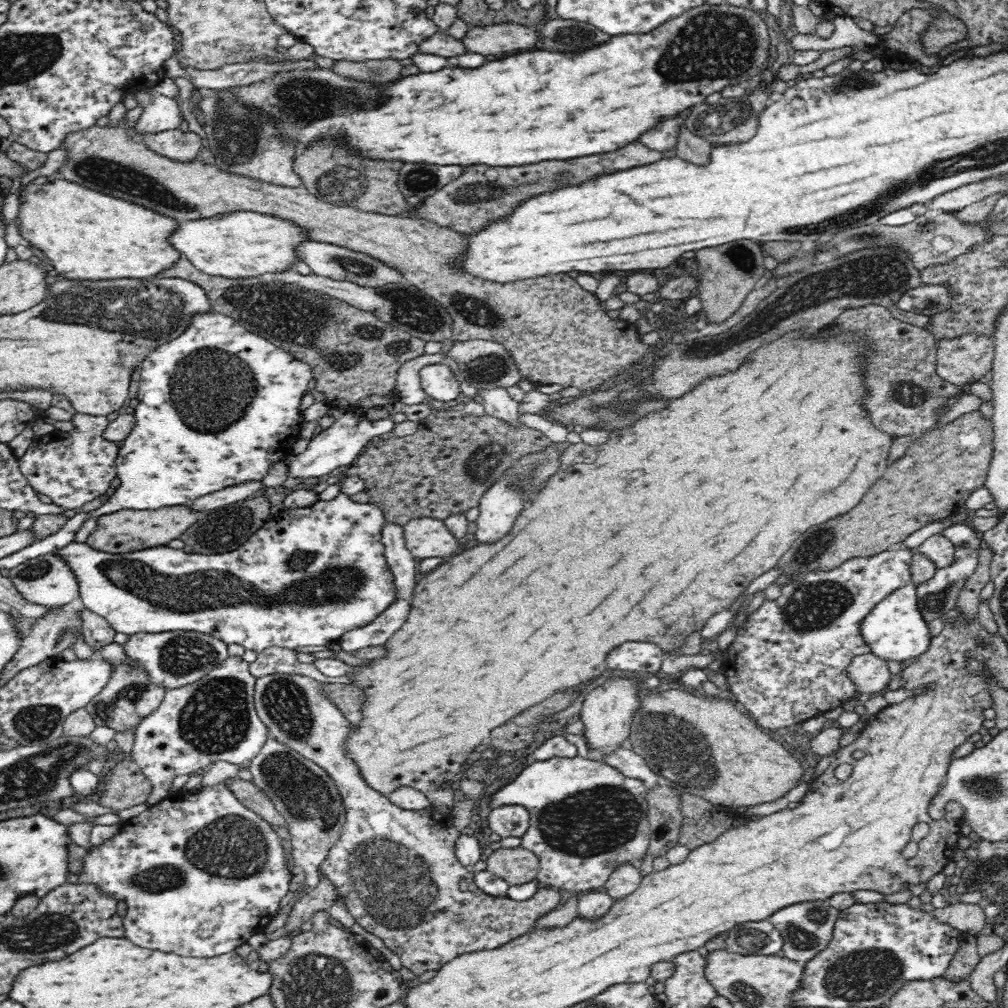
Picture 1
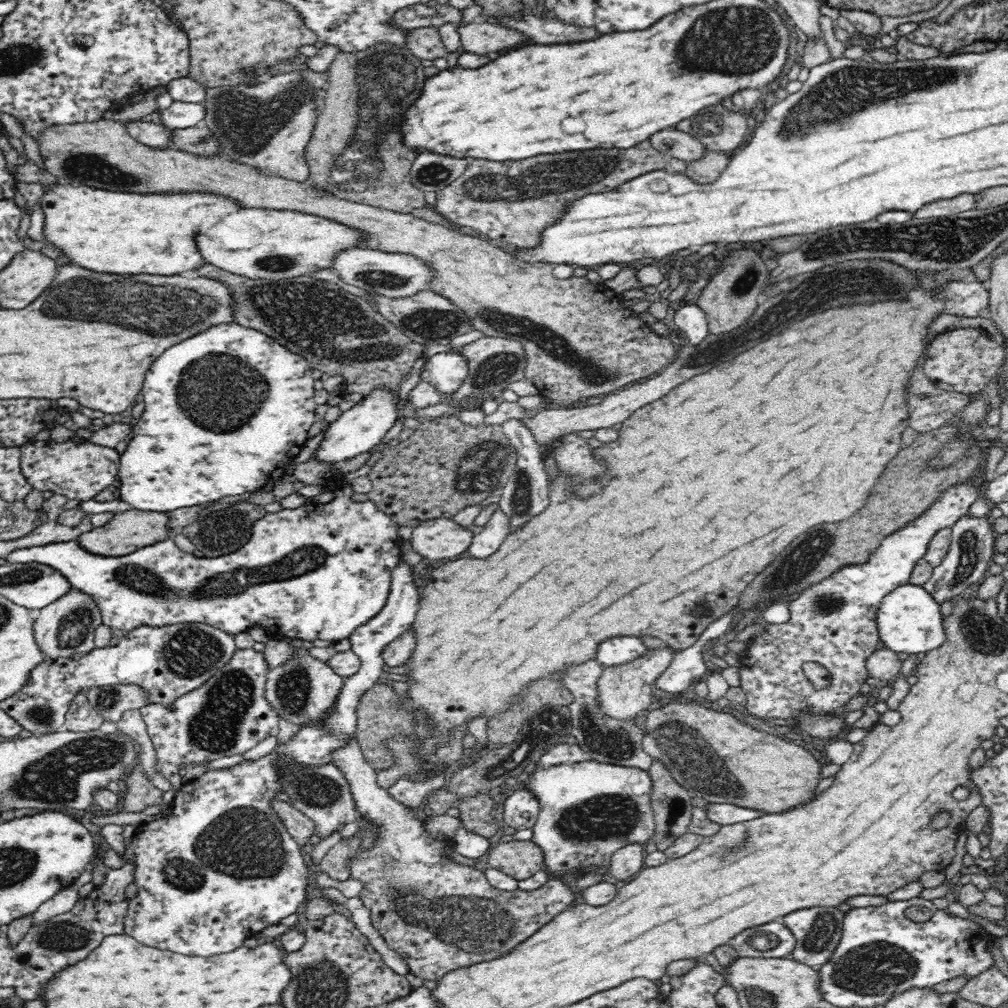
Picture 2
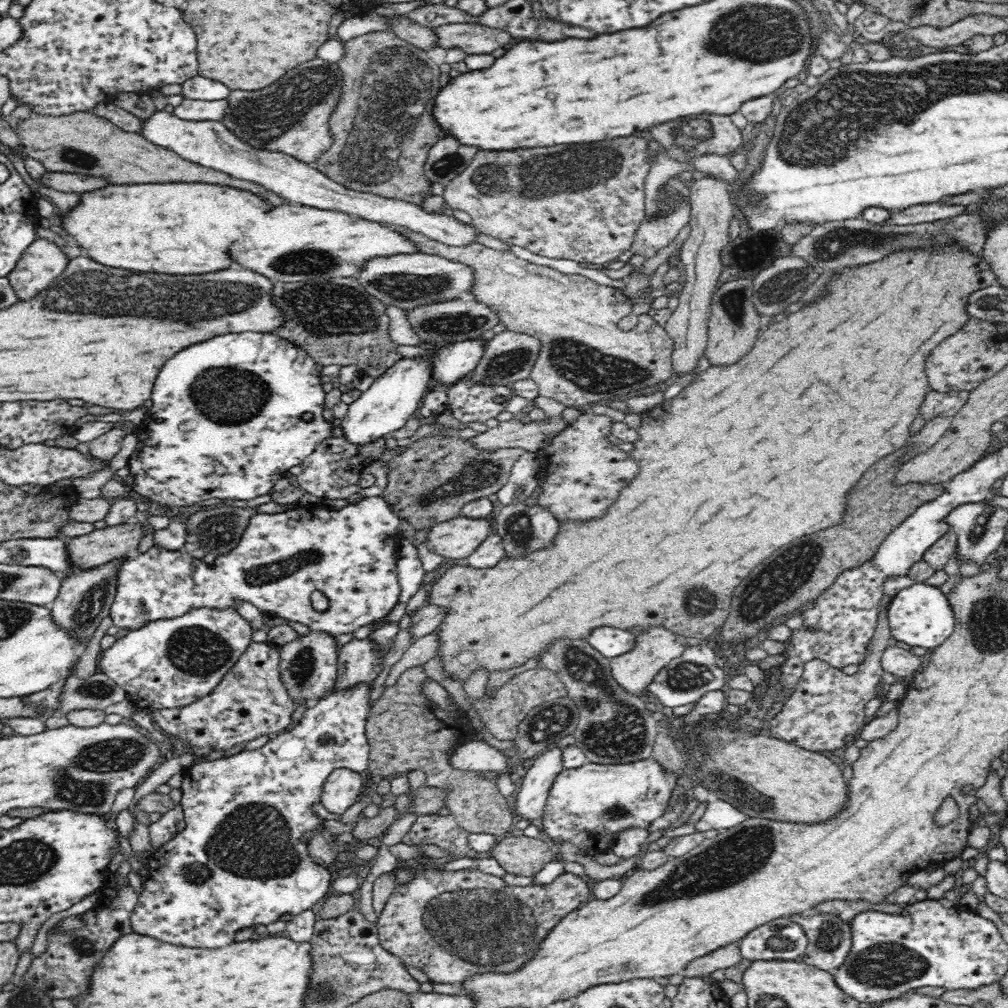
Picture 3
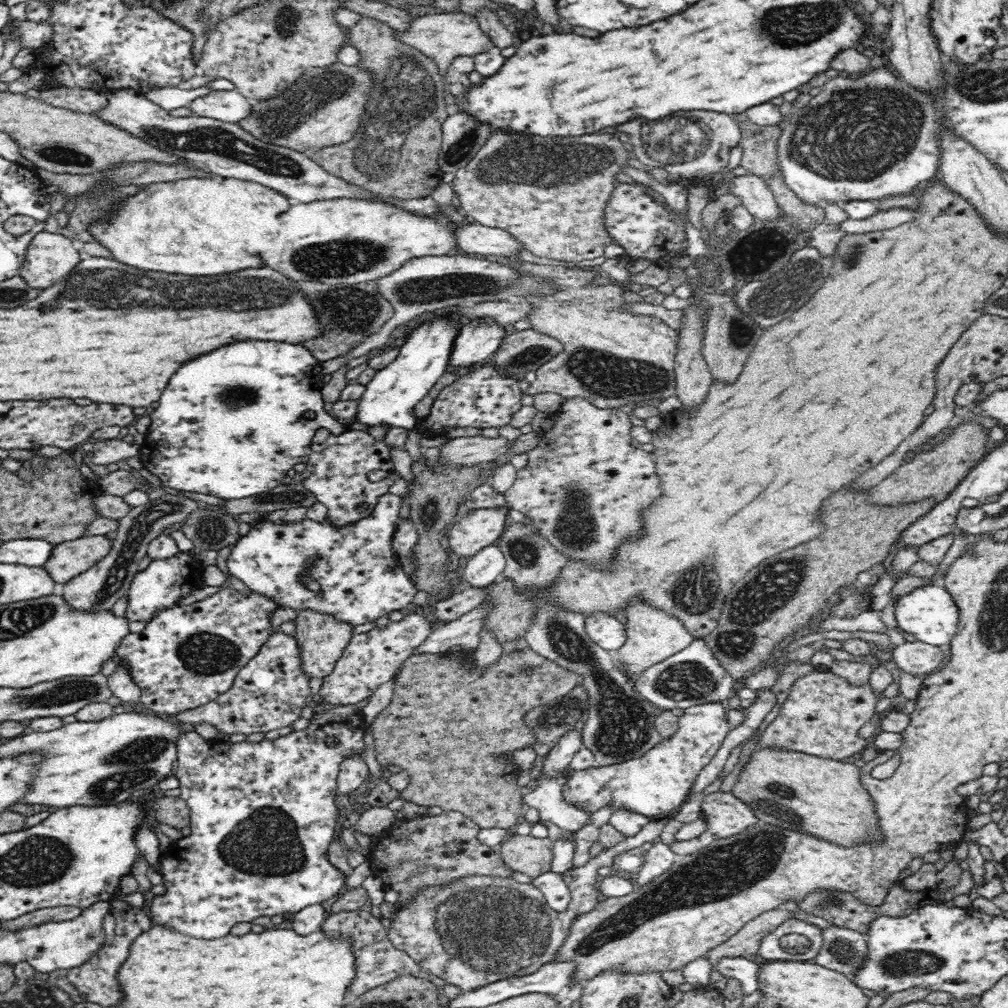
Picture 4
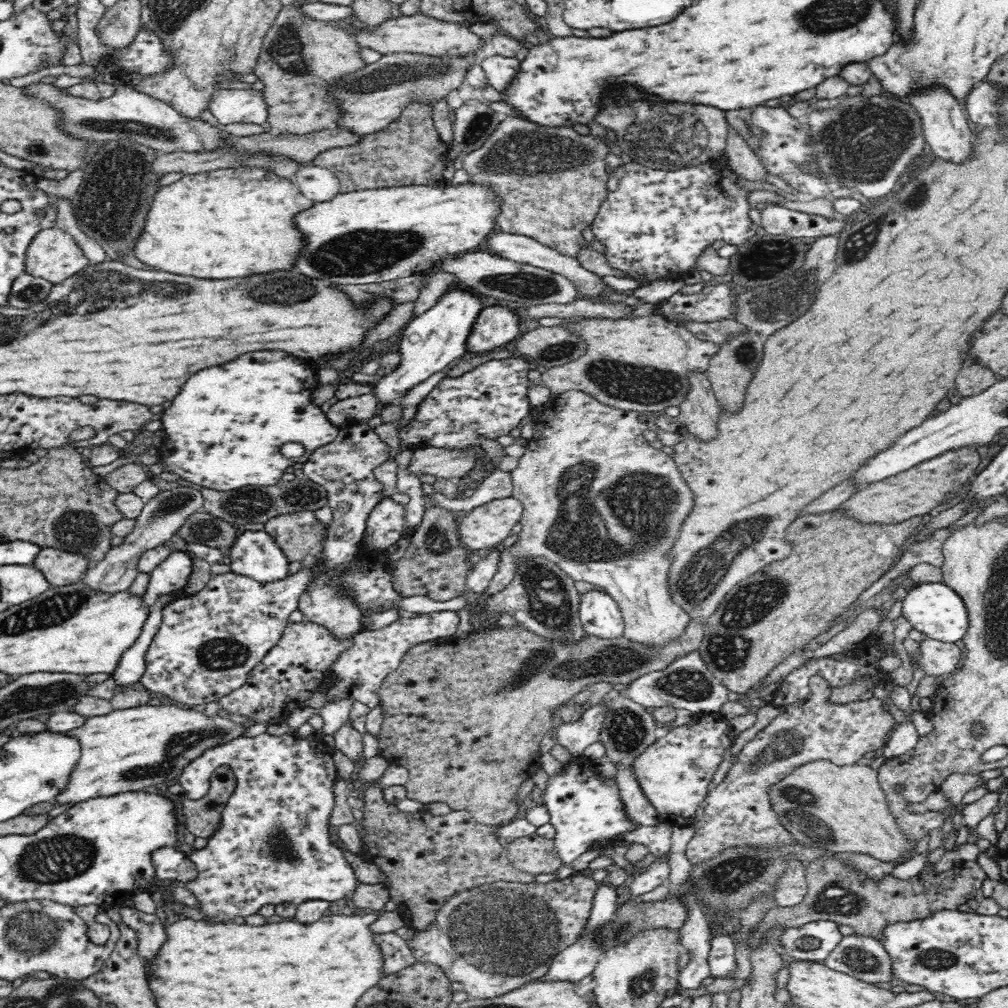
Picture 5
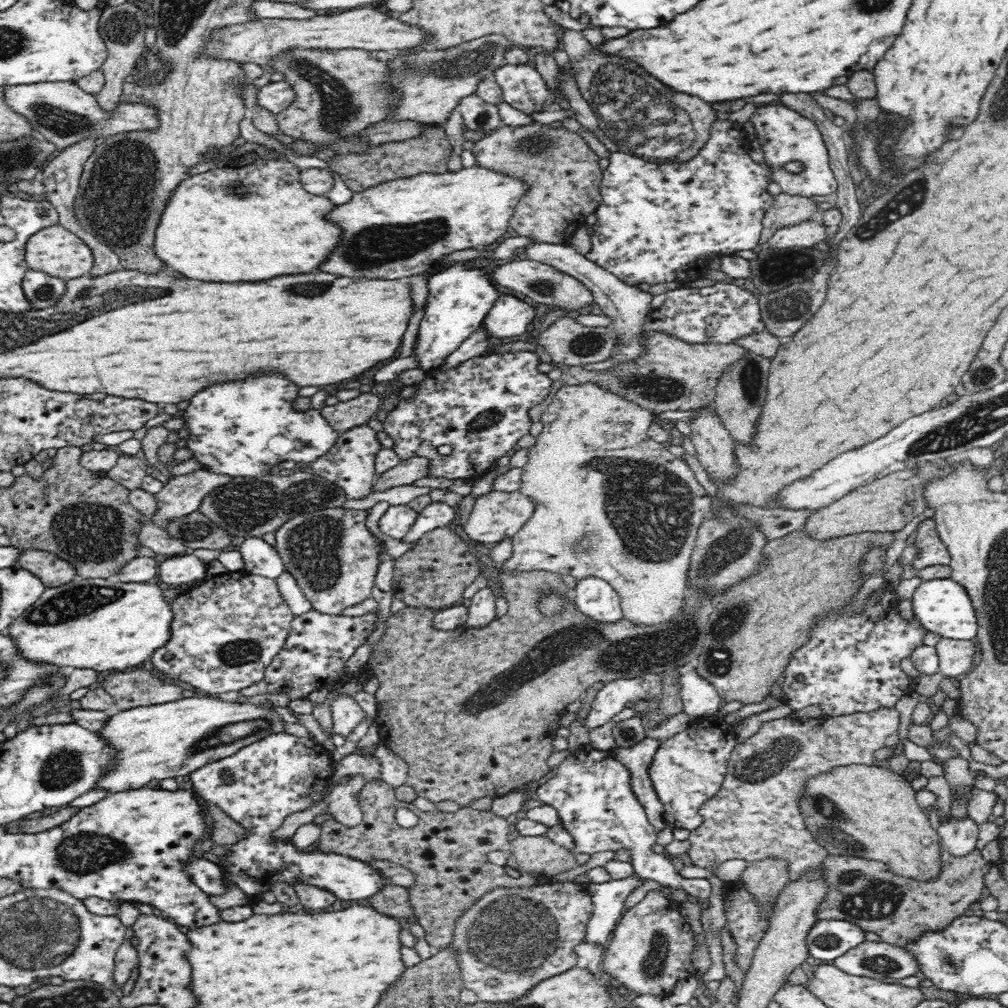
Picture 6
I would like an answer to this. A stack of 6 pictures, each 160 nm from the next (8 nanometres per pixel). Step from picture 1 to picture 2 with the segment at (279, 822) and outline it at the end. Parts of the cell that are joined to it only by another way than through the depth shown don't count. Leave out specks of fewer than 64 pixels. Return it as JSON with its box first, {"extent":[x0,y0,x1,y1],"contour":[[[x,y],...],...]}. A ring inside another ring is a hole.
{"extent":[270,798,314,846],"contour":[[[270,798],[270,809],[284,823],[286,831],[294,837],[294,841],[300,846],[308,845],[308,838],[314,836],[314,822],[304,816],[300,811],[294,809],[292,805],[278,798]]]}

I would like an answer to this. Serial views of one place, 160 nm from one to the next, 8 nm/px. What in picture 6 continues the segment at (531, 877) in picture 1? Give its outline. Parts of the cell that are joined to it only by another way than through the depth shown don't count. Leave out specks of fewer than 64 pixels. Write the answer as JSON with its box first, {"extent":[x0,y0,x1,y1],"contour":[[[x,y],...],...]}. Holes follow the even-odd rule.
{"extent":[509,835,578,879],"contour":[[[520,835],[511,842],[511,845],[512,852],[509,857],[514,859],[514,861],[528,874],[541,879],[552,877],[554,874],[560,874],[560,872],[564,872],[564,870],[570,870],[570,868],[578,866],[574,854],[571,854],[566,848],[554,844],[554,842],[546,837],[546,835],[535,837],[525,837]]]}

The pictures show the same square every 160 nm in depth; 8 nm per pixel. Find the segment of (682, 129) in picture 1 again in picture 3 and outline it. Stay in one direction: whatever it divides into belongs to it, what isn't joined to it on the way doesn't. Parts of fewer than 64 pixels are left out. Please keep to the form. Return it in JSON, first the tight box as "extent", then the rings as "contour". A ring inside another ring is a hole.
{"extent":[663,174,734,377],"contour":[[[711,174],[695,180],[687,188],[691,201],[690,236],[680,249],[680,259],[685,267],[684,290],[681,291],[678,308],[663,325],[673,340],[673,373],[678,377],[696,368],[698,360],[706,350],[706,324],[710,316],[712,296],[718,278],[723,271],[720,252],[728,244],[729,227],[734,209],[730,203],[729,185]]]}

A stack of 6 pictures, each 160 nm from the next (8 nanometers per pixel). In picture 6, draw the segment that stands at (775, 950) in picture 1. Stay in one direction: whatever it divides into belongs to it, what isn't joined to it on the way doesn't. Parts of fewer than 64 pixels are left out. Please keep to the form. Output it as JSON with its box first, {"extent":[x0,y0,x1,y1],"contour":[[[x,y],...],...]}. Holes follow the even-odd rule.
{"extent":[808,920,864,960],"contour":[[[819,920],[808,930],[808,956],[818,960],[834,960],[848,949],[864,942],[860,927],[842,920]]]}

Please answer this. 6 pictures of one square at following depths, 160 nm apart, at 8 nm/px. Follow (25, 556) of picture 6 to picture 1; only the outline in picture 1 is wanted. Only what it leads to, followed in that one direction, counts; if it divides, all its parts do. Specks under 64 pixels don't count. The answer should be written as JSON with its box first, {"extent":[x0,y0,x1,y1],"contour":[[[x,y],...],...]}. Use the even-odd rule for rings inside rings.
{"extent":[86,505,204,554],"contour":[[[188,505],[166,506],[157,510],[120,510],[98,516],[96,530],[89,534],[86,542],[92,548],[110,554],[126,554],[148,547],[164,546],[170,540],[179,538],[203,515],[204,513],[192,511],[192,506]]]}

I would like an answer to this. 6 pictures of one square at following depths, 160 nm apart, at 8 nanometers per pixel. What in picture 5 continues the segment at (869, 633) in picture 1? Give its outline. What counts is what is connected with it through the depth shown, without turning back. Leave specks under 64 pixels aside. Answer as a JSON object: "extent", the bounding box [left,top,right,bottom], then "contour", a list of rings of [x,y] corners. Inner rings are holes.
{"extent":[902,582,968,642],"contour":[[[931,582],[910,589],[902,600],[902,616],[910,622],[912,628],[925,634],[926,639],[940,642],[958,642],[968,630],[968,611],[962,597],[943,582]]]}

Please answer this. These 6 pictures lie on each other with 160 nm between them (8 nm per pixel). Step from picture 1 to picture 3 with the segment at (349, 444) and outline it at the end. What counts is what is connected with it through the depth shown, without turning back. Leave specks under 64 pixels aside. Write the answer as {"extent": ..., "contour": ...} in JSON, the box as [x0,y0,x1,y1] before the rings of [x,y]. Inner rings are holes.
{"extent":[336,358,433,446],"contour":[[[403,358],[392,368],[388,368],[384,376],[378,377],[368,390],[362,392],[357,400],[349,404],[346,416],[336,421],[342,429],[342,437],[356,446],[364,446],[378,438],[390,436],[391,432],[402,428],[410,420],[410,416],[419,410],[422,396],[426,394],[428,380],[433,374],[432,364],[432,361]]]}

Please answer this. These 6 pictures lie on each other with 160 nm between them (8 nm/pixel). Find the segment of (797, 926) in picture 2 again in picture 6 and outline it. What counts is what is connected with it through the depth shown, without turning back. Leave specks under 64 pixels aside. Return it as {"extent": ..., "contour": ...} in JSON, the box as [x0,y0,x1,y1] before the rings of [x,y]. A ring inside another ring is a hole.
{"extent":[834,941,918,981],"contour":[[[864,941],[834,958],[836,968],[852,976],[865,976],[879,981],[900,980],[918,972],[918,963],[902,947],[882,942]]]}

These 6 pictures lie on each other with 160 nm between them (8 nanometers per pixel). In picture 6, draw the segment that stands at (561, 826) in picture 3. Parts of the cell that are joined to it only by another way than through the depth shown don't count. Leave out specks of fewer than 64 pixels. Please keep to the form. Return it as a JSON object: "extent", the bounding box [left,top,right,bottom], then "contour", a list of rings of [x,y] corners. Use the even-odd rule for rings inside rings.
{"extent":[648,717,736,831],"contour":[[[722,717],[701,724],[692,723],[686,730],[661,742],[648,764],[648,773],[662,803],[665,821],[672,828],[690,831],[702,824],[702,820],[698,822],[700,807],[720,791],[736,746],[735,728]]]}

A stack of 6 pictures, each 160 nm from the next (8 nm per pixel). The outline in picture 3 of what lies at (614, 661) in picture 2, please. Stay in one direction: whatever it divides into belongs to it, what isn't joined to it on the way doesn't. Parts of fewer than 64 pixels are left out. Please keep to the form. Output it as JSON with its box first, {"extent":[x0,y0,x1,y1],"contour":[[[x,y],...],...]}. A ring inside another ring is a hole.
{"extent":[588,628,635,660],"contour":[[[600,628],[592,632],[588,642],[594,646],[594,650],[610,660],[631,651],[635,645],[635,636],[618,628]]]}

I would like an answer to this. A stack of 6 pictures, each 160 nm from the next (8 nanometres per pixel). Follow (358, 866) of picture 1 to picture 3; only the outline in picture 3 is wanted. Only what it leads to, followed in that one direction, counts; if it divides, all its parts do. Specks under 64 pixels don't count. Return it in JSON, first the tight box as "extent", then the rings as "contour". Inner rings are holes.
{"extent":[280,631,591,985],"contour":[[[310,631],[307,636],[299,636],[287,642],[280,649],[280,681],[294,704],[306,704],[309,700],[320,700],[335,690],[337,679],[337,656],[334,637],[326,632]],[[424,855],[407,864],[412,865],[408,870],[411,879],[405,883],[395,880],[393,893],[377,914],[375,925],[384,949],[422,970],[432,984],[456,985],[472,974],[512,972],[520,968],[538,951],[539,941],[558,924],[560,918],[587,902],[591,891],[591,883],[585,877],[571,873],[561,874],[547,885],[510,886],[500,877],[478,870],[446,870],[443,861]]]}

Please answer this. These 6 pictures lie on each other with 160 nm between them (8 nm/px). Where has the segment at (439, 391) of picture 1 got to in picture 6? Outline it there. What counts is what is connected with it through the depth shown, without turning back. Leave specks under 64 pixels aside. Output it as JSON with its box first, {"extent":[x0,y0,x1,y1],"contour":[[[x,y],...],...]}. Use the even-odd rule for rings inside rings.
{"extent":[482,296,534,339],"contour":[[[499,296],[492,309],[488,310],[482,322],[488,339],[518,336],[526,332],[534,318],[533,304],[514,296]]]}

